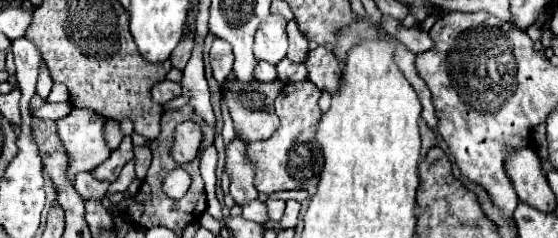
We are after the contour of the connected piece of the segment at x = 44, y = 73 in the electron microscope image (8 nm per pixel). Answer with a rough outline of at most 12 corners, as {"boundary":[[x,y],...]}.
{"boundary":[[46,67],[40,69],[36,93],[46,99],[52,77]]}

